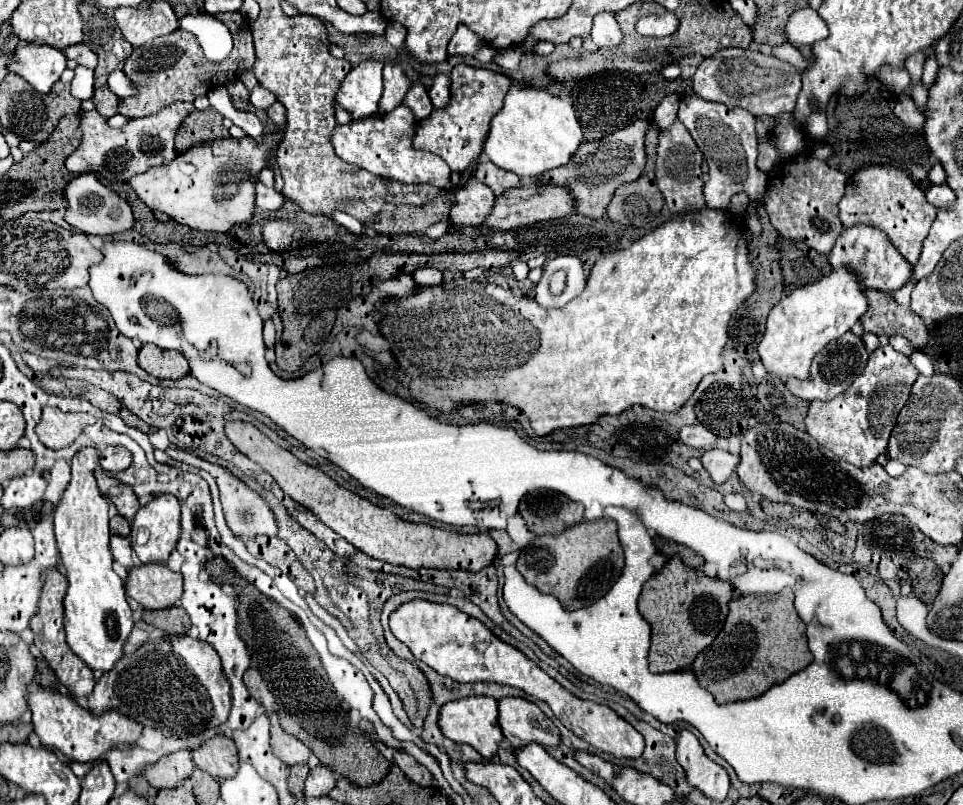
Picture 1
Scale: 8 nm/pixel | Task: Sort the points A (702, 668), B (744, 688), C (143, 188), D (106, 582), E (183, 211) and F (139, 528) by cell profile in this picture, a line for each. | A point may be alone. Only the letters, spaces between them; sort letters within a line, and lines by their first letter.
A B
C E
D
F

